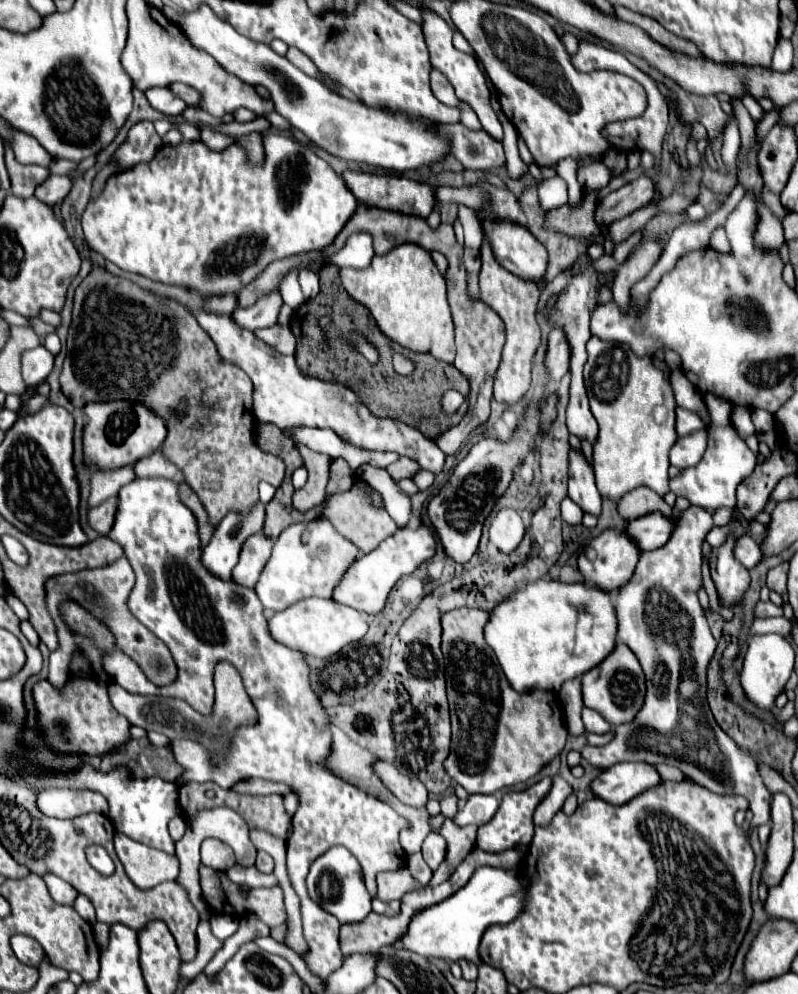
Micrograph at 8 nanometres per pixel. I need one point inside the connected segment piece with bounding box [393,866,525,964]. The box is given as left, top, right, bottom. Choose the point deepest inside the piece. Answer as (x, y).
(451, 930)

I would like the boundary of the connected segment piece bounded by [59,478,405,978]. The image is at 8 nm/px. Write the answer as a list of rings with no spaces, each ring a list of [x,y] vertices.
[[[137,478],[123,486],[119,490],[119,506],[117,506],[115,524],[109,532],[109,538],[115,540],[117,544],[121,544],[121,548],[125,550],[125,556],[129,558],[129,562],[135,570],[135,576],[137,576],[135,588],[131,590],[131,594],[127,598],[127,606],[129,606],[131,614],[143,626],[147,626],[155,636],[159,636],[159,640],[163,640],[167,644],[167,648],[171,650],[173,660],[177,664],[175,682],[169,686],[156,687],[146,678],[137,663],[115,646],[115,634],[111,632],[111,628],[105,622],[101,622],[99,618],[95,618],[91,612],[83,610],[83,606],[69,602],[69,600],[61,602],[59,604],[61,618],[73,634],[91,638],[104,652],[103,669],[111,682],[119,684],[131,694],[181,698],[201,714],[209,714],[211,706],[213,706],[213,696],[215,696],[213,670],[215,670],[215,666],[219,662],[229,662],[231,666],[237,668],[237,672],[243,678],[245,690],[259,712],[259,724],[245,726],[235,734],[233,746],[225,754],[225,762],[221,762],[217,768],[213,768],[209,764],[207,750],[197,742],[187,739],[170,740],[171,750],[175,752],[177,762],[181,766],[185,766],[183,784],[213,780],[221,788],[229,788],[239,778],[265,778],[265,780],[273,780],[273,782],[285,782],[299,794],[301,804],[293,816],[293,832],[287,838],[287,870],[289,870],[291,884],[301,900],[303,936],[307,942],[307,952],[303,954],[303,960],[315,976],[327,978],[343,962],[343,954],[341,954],[339,942],[337,942],[339,922],[335,920],[333,914],[323,912],[321,906],[315,906],[315,902],[311,902],[311,896],[307,894],[307,886],[305,886],[305,876],[309,872],[309,866],[327,848],[341,844],[359,860],[359,864],[363,868],[363,878],[365,878],[367,890],[375,898],[377,896],[375,874],[379,870],[397,870],[399,866],[405,864],[405,858],[401,856],[405,852],[399,846],[399,830],[403,828],[403,818],[399,818],[397,812],[393,812],[393,808],[387,806],[385,802],[381,802],[379,798],[375,798],[351,784],[345,784],[337,776],[323,770],[323,758],[329,754],[329,744],[331,744],[331,730],[327,726],[329,718],[327,718],[325,710],[319,706],[317,694],[309,686],[309,668],[303,660],[303,654],[275,642],[269,636],[267,618],[263,616],[263,606],[261,606],[255,590],[237,586],[233,582],[221,582],[219,578],[213,578],[201,566],[197,520],[195,520],[193,512],[185,504],[181,504],[181,500],[177,496],[175,482],[163,480],[163,478]]]

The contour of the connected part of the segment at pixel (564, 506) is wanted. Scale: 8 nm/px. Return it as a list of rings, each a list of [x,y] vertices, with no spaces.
[[[567,496],[563,502],[561,502],[561,516],[565,522],[569,524],[579,524],[581,518],[583,518],[583,510]]]

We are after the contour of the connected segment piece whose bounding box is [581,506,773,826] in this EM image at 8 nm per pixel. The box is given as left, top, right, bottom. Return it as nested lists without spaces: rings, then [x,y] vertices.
[[[689,506],[683,510],[677,518],[675,530],[669,538],[669,542],[657,550],[643,552],[639,558],[639,564],[631,576],[631,580],[619,590],[617,594],[617,620],[619,628],[617,638],[621,638],[623,644],[627,644],[635,656],[639,658],[645,676],[647,676],[647,696],[641,712],[635,716],[631,724],[621,724],[615,728],[615,738],[607,746],[585,746],[581,750],[581,756],[599,766],[609,768],[617,762],[671,762],[677,766],[685,776],[693,778],[697,784],[717,792],[717,794],[739,794],[749,800],[749,808],[755,816],[755,826],[769,824],[771,820],[771,792],[761,780],[759,764],[749,754],[741,752],[739,746],[721,730],[721,726],[715,722],[709,702],[707,702],[707,666],[715,654],[717,640],[713,638],[707,618],[699,608],[697,590],[701,588],[701,544],[707,536],[707,532],[713,528],[713,518],[707,510],[699,506]]]

